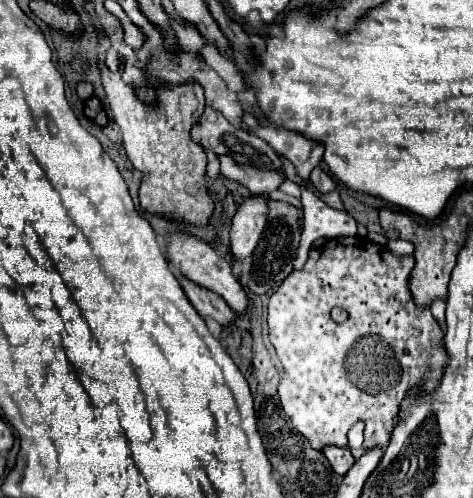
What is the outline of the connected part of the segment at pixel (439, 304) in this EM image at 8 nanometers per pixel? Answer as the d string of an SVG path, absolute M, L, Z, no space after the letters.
M441 298L435 300L431 307L431 312L434 318L439 322L443 332L446 332L446 322L445 322L445 310L446 310L446 301L442 301Z

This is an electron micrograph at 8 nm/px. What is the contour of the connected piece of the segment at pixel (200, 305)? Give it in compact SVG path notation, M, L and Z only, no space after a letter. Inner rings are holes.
M181 278L181 286L183 286L183 292L187 294L189 302L195 306L195 310L201 316L213 316L221 326L229 326L233 322L233 318L235 318L233 310L227 306L227 302L219 294L215 294L187 278Z

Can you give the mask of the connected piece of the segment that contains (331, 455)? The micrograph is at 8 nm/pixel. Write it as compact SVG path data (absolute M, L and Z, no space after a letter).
M329 446L323 450L323 454L327 456L331 468L335 474L339 476L345 476L347 470L353 466L353 456L351 456L351 450L349 448L337 448L337 446Z

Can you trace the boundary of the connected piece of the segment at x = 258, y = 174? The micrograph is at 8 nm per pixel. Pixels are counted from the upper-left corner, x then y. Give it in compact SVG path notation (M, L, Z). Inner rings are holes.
M221 156L219 162L221 162L221 174L247 186L251 194L269 194L285 182L281 170L261 170L255 166L237 164L229 156Z

